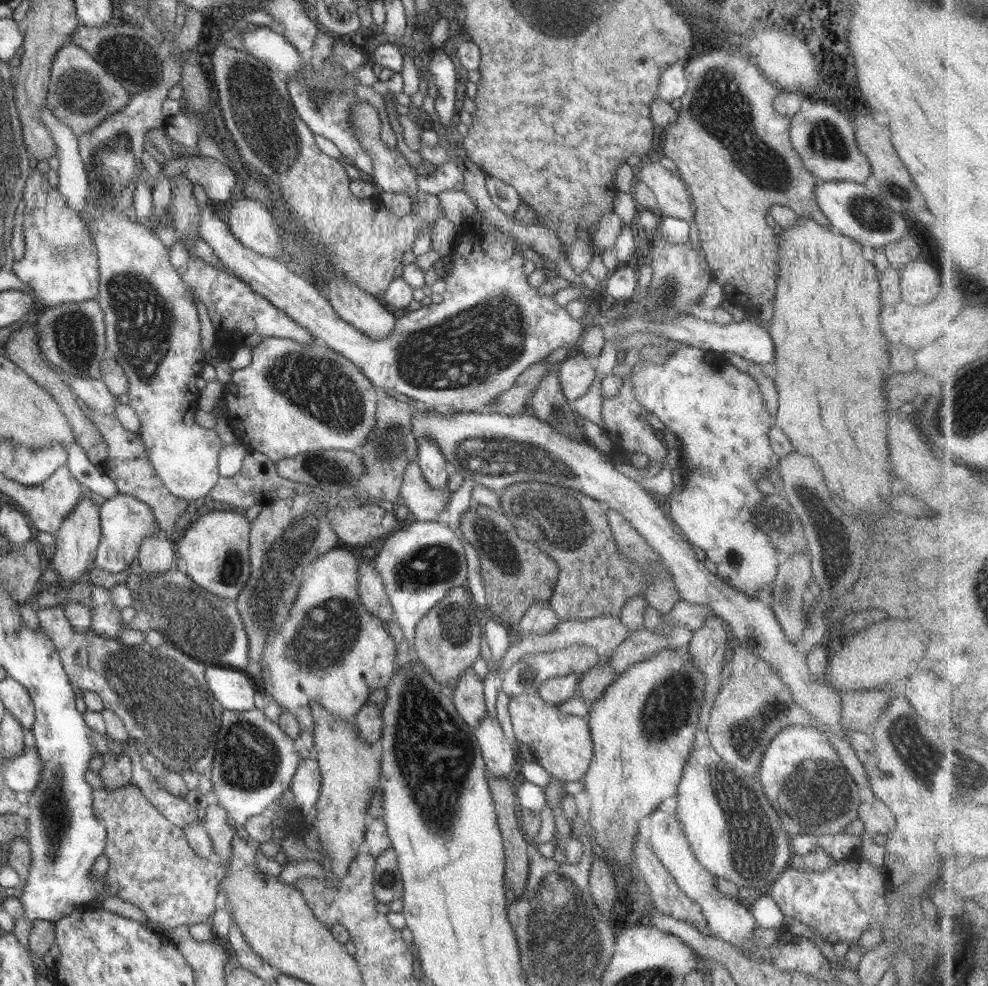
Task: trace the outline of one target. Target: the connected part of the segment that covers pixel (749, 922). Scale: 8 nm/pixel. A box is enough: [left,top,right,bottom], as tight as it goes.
[646,808,772,965]

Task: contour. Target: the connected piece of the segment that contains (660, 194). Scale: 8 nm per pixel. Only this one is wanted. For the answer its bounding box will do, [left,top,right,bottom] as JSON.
[636,159,694,221]

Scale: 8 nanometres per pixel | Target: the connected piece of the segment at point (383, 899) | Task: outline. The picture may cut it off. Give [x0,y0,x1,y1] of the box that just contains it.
[373,847,403,904]

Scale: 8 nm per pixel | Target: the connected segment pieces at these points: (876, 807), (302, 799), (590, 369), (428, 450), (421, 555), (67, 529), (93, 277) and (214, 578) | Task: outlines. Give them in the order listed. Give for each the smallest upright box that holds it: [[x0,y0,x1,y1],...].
[[857,796,897,835],[289,759,321,816],[559,351,596,402],[417,439,451,490],[375,521,467,661],[49,495,103,585],[14,168,99,307],[174,511,251,599]]

